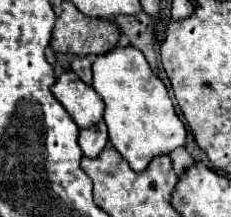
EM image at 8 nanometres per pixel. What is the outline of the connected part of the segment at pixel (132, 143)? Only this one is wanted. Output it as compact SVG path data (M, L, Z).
M114 47L114 51L96 57L92 71L92 87L104 101L104 121L108 125L110 143L134 171L144 171L156 155L168 155L186 143L186 129L174 111L168 89L162 79L154 75L140 49Z

